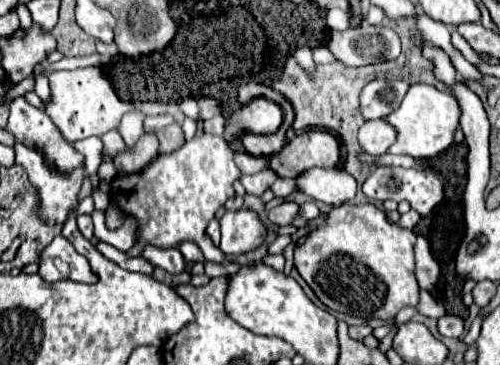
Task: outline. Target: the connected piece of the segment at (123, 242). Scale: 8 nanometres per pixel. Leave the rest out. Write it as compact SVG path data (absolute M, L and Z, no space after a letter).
M94 210L91 214L94 224L94 235L105 242L105 244L111 244L115 246L117 250L129 250L133 244L135 244L135 234L137 234L137 222L127 216L123 226L117 228L117 230L110 231L105 226L105 212Z

